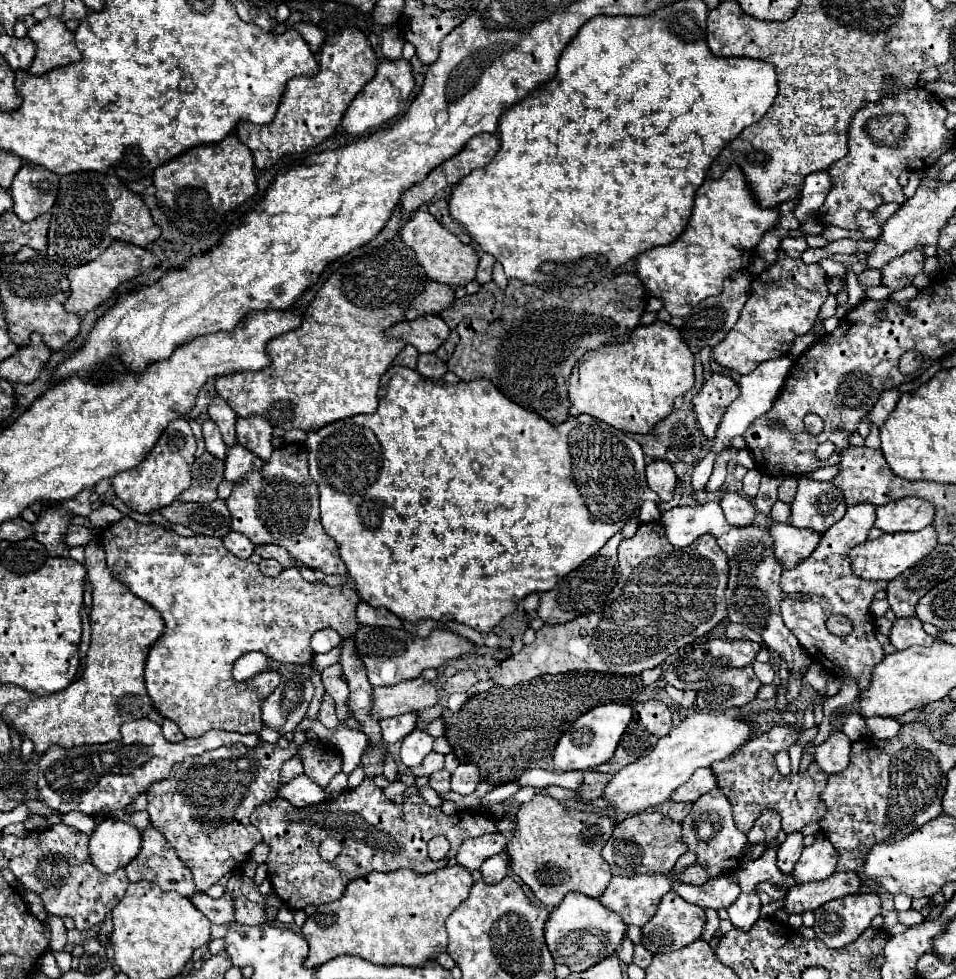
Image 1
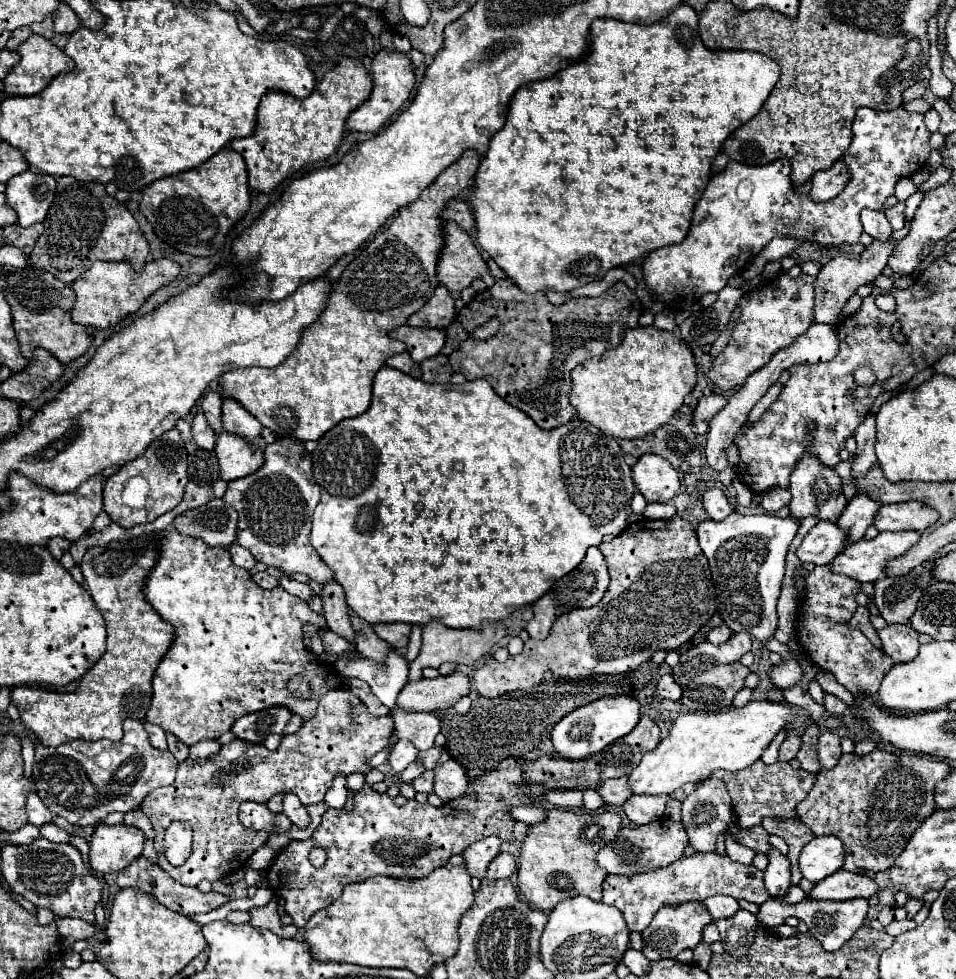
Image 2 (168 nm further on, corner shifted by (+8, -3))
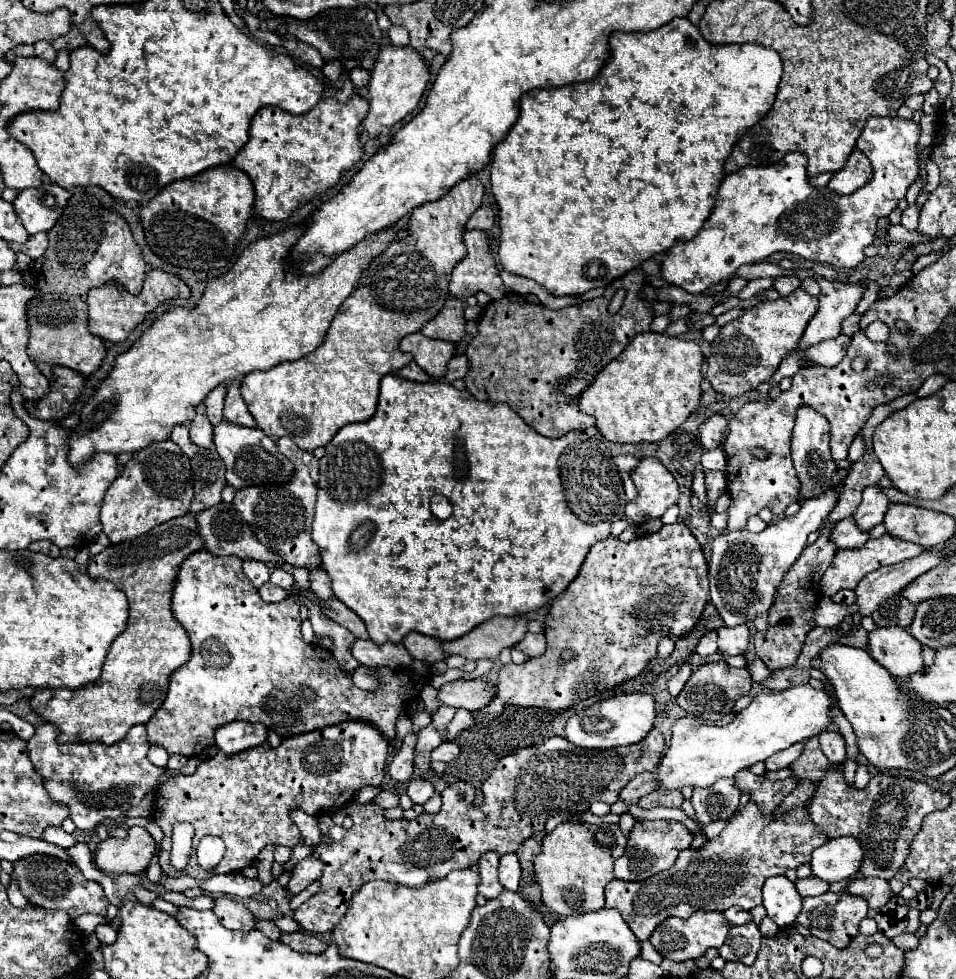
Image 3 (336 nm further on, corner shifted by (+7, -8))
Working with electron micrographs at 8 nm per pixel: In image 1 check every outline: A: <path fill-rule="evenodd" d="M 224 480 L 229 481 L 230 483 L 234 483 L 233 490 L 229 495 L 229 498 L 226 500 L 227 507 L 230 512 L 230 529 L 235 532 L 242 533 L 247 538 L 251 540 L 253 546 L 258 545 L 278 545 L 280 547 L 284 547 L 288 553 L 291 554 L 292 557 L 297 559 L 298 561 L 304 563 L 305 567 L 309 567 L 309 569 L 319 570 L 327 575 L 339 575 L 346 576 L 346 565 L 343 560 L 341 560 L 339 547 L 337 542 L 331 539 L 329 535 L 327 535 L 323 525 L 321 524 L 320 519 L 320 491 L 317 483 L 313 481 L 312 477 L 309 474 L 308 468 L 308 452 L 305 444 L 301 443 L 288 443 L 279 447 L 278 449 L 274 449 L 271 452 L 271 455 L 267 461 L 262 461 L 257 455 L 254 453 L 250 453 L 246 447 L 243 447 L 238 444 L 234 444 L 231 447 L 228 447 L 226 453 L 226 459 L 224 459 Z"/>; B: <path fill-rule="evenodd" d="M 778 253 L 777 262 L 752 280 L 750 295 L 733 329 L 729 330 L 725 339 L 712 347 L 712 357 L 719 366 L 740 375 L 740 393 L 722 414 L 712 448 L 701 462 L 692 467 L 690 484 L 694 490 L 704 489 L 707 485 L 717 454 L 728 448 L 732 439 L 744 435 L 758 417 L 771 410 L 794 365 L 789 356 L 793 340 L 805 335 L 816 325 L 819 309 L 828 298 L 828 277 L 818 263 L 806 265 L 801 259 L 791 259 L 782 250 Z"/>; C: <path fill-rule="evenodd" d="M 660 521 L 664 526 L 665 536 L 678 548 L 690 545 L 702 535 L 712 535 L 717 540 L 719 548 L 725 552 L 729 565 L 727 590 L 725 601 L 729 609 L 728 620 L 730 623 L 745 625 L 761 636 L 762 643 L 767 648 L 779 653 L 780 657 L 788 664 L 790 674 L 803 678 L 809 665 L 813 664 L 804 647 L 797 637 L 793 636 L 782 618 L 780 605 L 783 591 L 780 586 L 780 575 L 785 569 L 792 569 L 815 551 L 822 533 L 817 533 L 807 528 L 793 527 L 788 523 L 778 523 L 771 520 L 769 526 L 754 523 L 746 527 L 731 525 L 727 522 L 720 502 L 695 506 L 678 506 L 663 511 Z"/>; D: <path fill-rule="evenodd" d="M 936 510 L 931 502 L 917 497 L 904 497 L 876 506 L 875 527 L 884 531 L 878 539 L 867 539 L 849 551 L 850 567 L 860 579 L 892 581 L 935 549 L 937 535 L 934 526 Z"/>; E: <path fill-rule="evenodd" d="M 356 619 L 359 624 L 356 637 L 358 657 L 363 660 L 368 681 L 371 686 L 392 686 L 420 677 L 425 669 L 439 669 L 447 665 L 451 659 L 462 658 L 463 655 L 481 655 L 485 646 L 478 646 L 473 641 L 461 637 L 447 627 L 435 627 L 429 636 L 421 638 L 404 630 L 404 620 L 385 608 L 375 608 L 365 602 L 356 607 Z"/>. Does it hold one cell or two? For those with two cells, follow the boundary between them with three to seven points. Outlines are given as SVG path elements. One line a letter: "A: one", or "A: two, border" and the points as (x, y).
A: two, border (264, 461), (258, 469), (253, 469), (238, 483), (234, 484)
B: two, border (788, 354), (765, 360), (740, 376)
C: two, border (768, 526), (773, 539), (774, 557), (784, 567)
D: two, border (933, 524), (913, 531), (883, 532)
E: two, border (359, 626), (386, 626), (403, 630)

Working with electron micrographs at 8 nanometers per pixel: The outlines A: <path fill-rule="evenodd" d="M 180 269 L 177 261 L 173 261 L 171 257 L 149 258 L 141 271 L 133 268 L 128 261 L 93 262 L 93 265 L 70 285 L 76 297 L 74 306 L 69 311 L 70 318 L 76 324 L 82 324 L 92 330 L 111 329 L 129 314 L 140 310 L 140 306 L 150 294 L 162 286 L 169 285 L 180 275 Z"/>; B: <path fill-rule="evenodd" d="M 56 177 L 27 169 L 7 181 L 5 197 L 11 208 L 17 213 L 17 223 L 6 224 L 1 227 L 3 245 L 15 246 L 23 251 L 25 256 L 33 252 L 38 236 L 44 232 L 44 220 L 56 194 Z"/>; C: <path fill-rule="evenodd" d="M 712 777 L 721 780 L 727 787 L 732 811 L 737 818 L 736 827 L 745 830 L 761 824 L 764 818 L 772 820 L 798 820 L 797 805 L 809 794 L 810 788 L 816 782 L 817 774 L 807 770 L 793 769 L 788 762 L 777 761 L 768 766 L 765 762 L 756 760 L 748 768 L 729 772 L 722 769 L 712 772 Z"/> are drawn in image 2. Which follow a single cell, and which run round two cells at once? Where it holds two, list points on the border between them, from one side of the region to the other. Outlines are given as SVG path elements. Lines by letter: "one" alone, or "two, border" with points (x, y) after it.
A: one
B: two, border (15, 223), (22, 227), (27, 227), (36, 221), (43, 223)
C: one

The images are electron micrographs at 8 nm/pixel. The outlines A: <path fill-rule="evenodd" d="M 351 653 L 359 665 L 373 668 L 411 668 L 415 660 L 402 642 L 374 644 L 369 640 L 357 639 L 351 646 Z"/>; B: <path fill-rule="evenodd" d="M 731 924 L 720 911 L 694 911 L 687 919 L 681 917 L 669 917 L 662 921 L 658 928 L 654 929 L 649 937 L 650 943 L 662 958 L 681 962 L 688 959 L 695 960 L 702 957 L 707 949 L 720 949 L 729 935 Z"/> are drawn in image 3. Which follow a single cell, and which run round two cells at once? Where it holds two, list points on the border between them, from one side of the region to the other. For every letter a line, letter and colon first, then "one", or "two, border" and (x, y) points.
A: one
B: one

